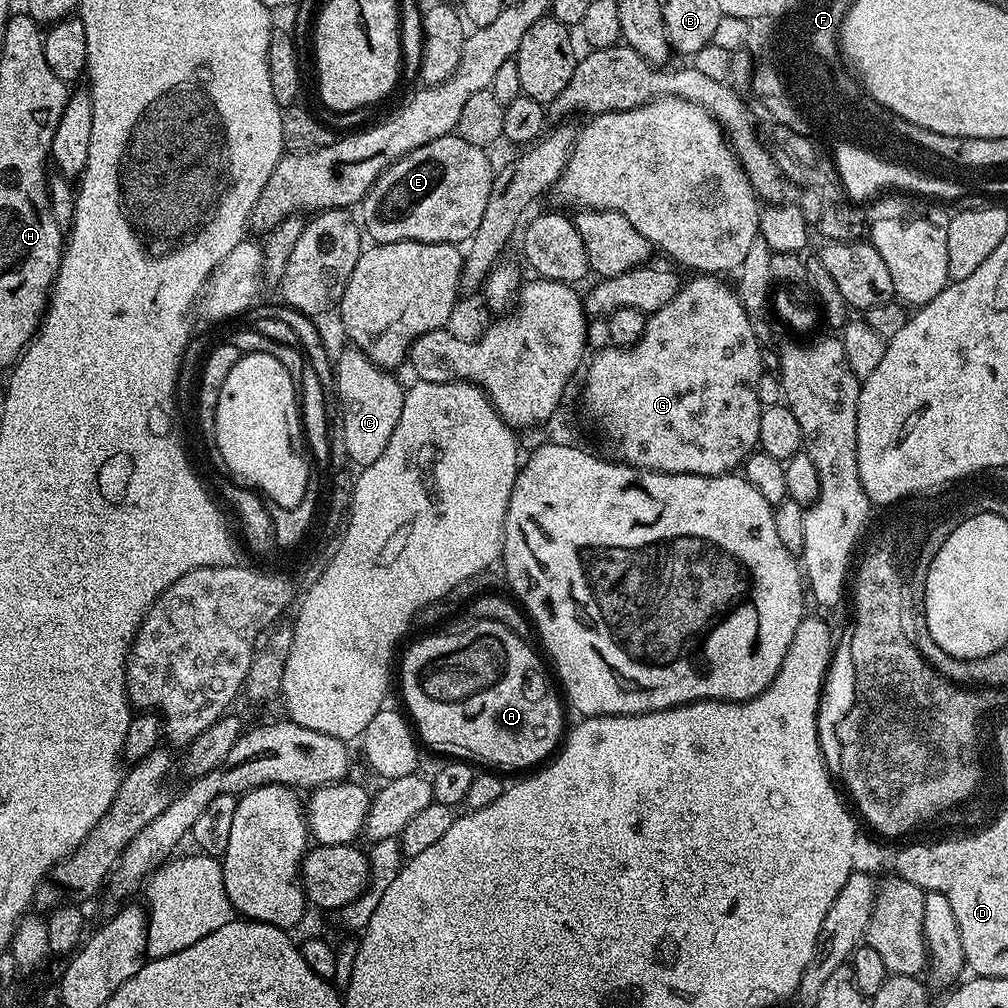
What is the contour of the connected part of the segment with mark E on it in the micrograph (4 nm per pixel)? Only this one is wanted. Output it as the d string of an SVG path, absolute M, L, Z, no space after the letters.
M457 134L443 136L426 146L418 146L401 160L396 160L376 181L362 201L364 220L362 228L369 241L378 244L390 242L422 242L423 244L463 245L472 239L472 235L482 223L482 213L486 210L486 201L490 198L490 186L494 167L488 161L489 153L483 148L471 145Z

